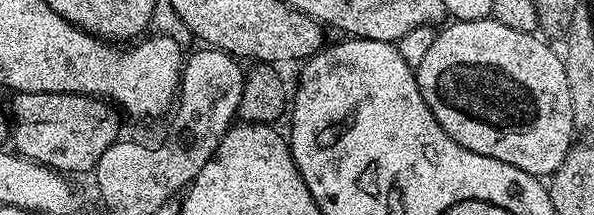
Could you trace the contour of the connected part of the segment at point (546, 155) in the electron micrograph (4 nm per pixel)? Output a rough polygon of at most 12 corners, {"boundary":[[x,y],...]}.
{"boundary":[[490,16],[415,79],[461,148],[540,180],[577,131],[563,58]]}

